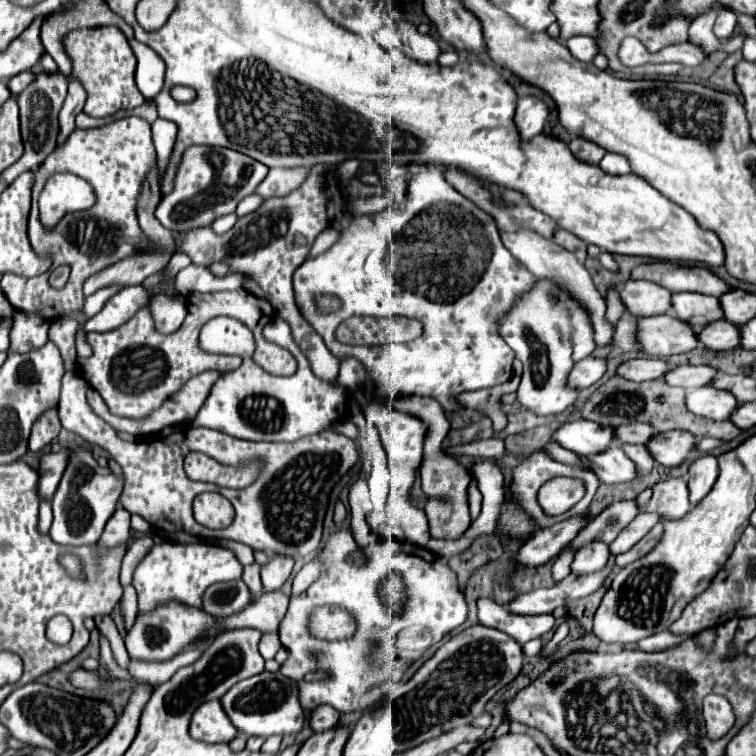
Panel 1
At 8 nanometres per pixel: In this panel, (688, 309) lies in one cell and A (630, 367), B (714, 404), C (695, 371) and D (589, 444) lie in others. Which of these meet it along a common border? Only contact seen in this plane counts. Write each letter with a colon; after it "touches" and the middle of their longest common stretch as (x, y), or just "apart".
A: apart
B: apart
C: apart
D: apart

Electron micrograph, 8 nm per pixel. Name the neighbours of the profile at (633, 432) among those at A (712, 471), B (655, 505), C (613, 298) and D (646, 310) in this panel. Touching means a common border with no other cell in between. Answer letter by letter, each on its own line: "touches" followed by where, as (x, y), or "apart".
A: apart
B: apart
C: apart
D: apart

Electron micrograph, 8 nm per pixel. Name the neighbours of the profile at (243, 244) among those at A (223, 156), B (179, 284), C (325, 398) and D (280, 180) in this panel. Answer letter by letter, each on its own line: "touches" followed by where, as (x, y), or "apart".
A: touches (191, 228)
B: touches (200, 264)
C: touches (302, 349)
D: touches (289, 191)

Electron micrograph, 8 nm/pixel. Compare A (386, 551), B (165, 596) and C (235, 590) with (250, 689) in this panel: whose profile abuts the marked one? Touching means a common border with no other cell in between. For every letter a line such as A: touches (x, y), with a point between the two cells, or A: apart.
A: touches (298, 690)
B: apart
C: apart

